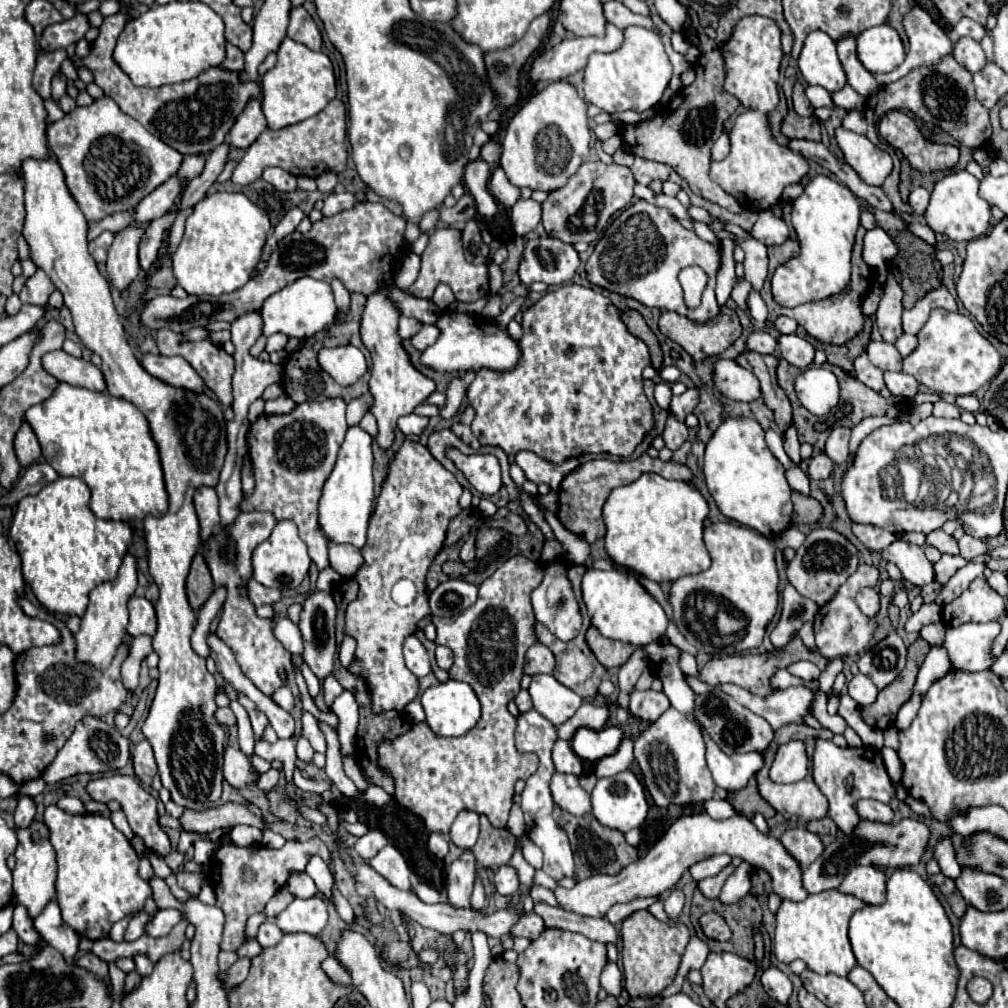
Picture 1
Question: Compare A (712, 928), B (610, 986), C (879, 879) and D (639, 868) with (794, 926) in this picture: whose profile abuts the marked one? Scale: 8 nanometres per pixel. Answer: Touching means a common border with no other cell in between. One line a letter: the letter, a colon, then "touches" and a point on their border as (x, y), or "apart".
A: apart
B: apart
C: touches (853, 895)
D: touches (795, 900)

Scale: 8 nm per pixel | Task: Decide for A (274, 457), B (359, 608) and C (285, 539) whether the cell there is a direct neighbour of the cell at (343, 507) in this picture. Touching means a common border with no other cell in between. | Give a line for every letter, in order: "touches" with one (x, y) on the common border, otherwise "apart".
A: touches (322, 487)
B: touches (367, 528)
C: apart

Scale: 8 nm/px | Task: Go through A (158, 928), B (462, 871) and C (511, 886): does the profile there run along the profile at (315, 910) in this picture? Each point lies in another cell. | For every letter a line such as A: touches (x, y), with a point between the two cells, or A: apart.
A: apart
B: apart
C: apart

